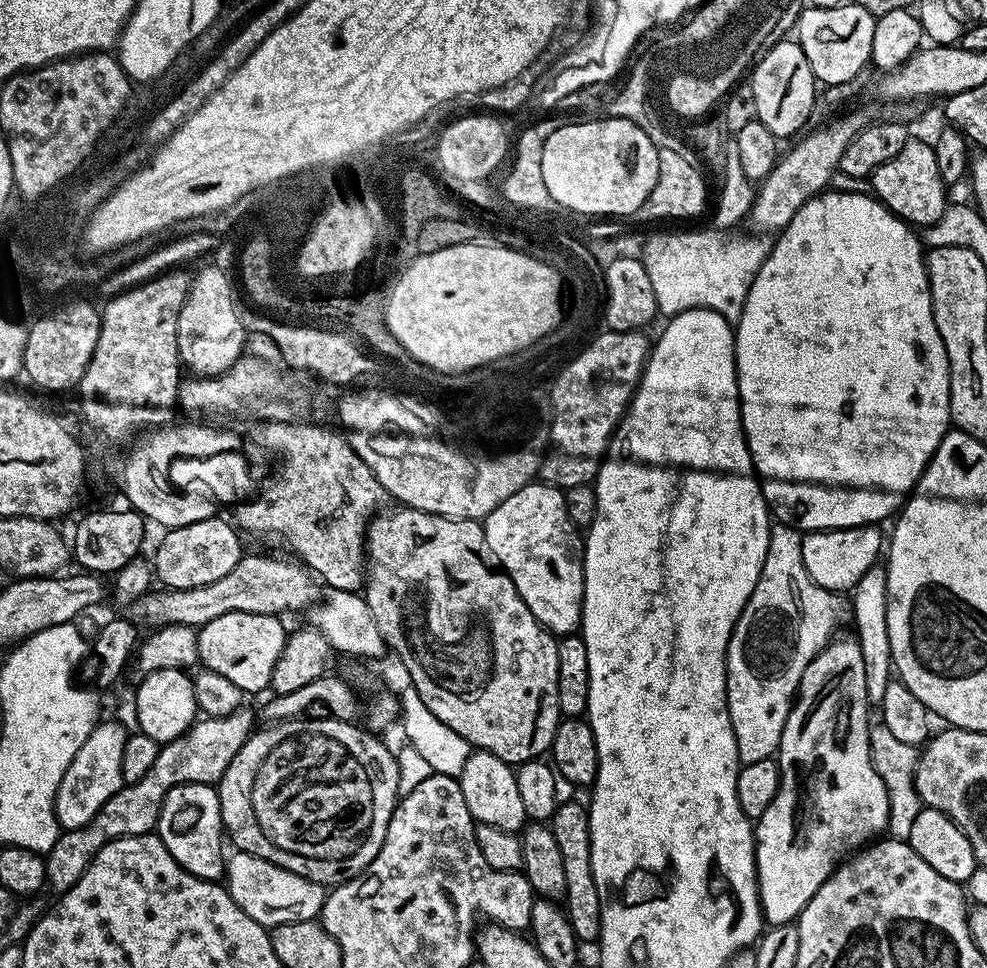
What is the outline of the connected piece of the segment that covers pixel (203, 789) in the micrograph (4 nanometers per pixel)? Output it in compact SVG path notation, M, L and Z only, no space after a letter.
M211 784L174 786L162 802L156 823L160 841L190 874L203 880L219 881L226 872L226 851L220 845L225 839L224 819L220 813L220 794Z

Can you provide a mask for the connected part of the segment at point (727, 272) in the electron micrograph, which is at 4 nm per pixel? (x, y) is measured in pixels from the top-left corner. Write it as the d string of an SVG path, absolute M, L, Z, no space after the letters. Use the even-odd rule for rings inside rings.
M724 230L711 231L660 232L645 242L642 259L654 285L656 311L661 317L671 318L691 308L709 308L729 322L742 318L750 286L768 257L769 237L743 236L740 230L731 234Z

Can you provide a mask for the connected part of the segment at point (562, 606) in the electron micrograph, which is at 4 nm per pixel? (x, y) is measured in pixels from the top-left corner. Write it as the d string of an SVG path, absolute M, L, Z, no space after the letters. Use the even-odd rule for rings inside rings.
M543 482L527 484L482 523L495 563L512 579L530 614L557 637L575 633L584 615L584 540L566 514L563 491Z

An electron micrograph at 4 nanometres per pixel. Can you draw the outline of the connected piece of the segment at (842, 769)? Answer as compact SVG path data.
M840 639L829 642L802 674L778 749L780 785L774 794L774 802L766 806L766 814L754 824L760 910L772 926L793 923L810 898L818 894L822 882L826 882L846 858L875 841L887 829L891 818L887 787L871 760L866 662L862 662L859 639Z

